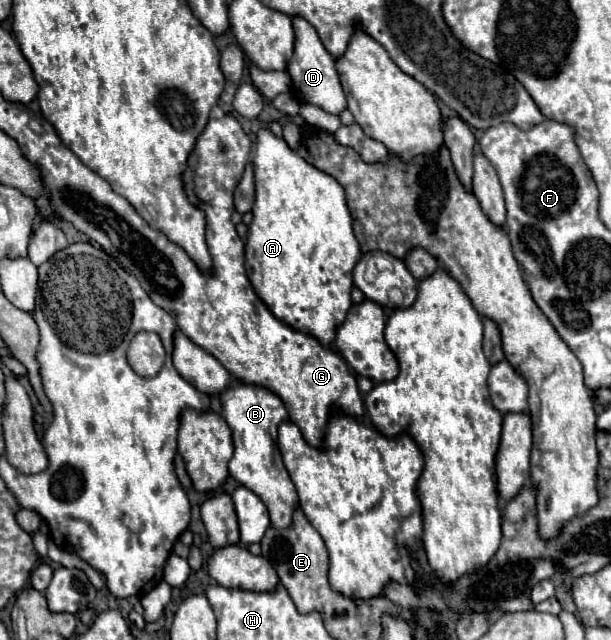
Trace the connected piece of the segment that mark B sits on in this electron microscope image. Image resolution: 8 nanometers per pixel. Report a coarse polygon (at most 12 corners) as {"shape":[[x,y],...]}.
{"shape":[[265,388],[221,392],[231,426],[229,474],[263,500],[273,528],[299,506],[277,426],[289,420]]}

